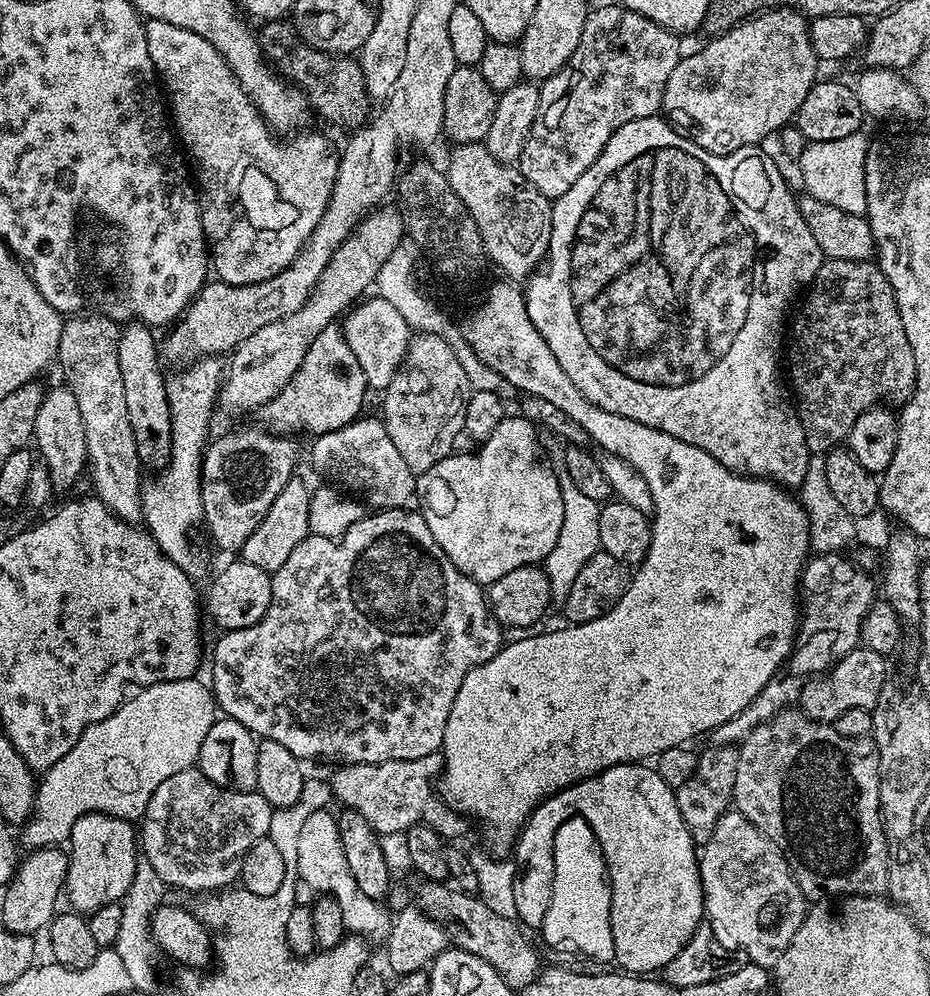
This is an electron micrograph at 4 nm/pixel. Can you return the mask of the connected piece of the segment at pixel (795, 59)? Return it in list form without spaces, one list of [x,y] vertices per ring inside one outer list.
[[[770,8],[740,21],[726,32],[713,35],[712,41],[697,52],[681,55],[678,66],[666,78],[663,115],[677,132],[684,133],[702,150],[719,156],[739,148],[759,145],[771,132],[779,133],[795,117],[802,98],[818,79],[818,57],[812,45],[809,21],[795,8]]]

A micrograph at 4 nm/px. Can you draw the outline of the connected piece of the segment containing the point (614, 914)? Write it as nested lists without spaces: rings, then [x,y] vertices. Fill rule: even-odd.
[[[647,763],[619,764],[607,768],[597,776],[591,776],[588,780],[571,784],[556,792],[532,811],[527,824],[520,829],[514,845],[514,860],[518,865],[518,875],[514,882],[516,920],[535,930],[541,927],[547,907],[550,906],[555,831],[575,816],[584,819],[593,828],[597,842],[604,852],[607,878],[612,892],[609,926],[615,963],[620,963],[619,967],[628,974],[659,973],[672,961],[674,954],[678,954],[682,946],[692,943],[697,935],[696,927],[705,919],[704,891],[700,881],[698,848],[692,843],[692,835],[686,822],[682,822],[676,793],[670,786],[666,786],[666,782],[662,782],[655,767]]]

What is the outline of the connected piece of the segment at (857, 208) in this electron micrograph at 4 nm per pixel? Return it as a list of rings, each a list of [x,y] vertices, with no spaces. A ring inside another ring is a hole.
[[[859,131],[850,134],[850,138],[838,138],[834,142],[805,143],[804,150],[798,157],[800,172],[804,175],[803,191],[816,200],[838,206],[838,210],[864,216],[868,210],[864,167],[870,143],[867,135],[860,140],[864,134]]]

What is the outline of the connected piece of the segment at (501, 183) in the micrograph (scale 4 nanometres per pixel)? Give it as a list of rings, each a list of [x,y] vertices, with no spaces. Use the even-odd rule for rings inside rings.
[[[487,143],[458,144],[451,150],[452,157],[446,167],[448,184],[466,206],[470,218],[474,218],[487,259],[508,275],[505,277],[516,282],[527,281],[545,263],[548,248],[553,247],[553,201],[538,194],[519,167],[494,158]]]

